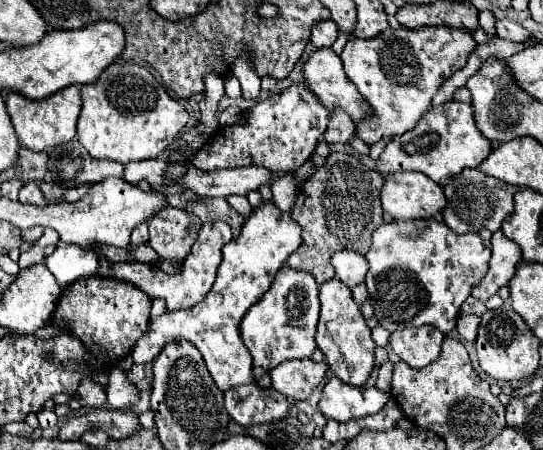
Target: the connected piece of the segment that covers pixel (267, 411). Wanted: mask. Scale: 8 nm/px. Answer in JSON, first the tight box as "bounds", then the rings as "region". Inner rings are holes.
{"bounds":[224,383,288,427],"region":[[[256,383],[240,385],[224,393],[228,415],[242,427],[280,421],[288,415],[288,399],[276,389],[262,389]]]}

